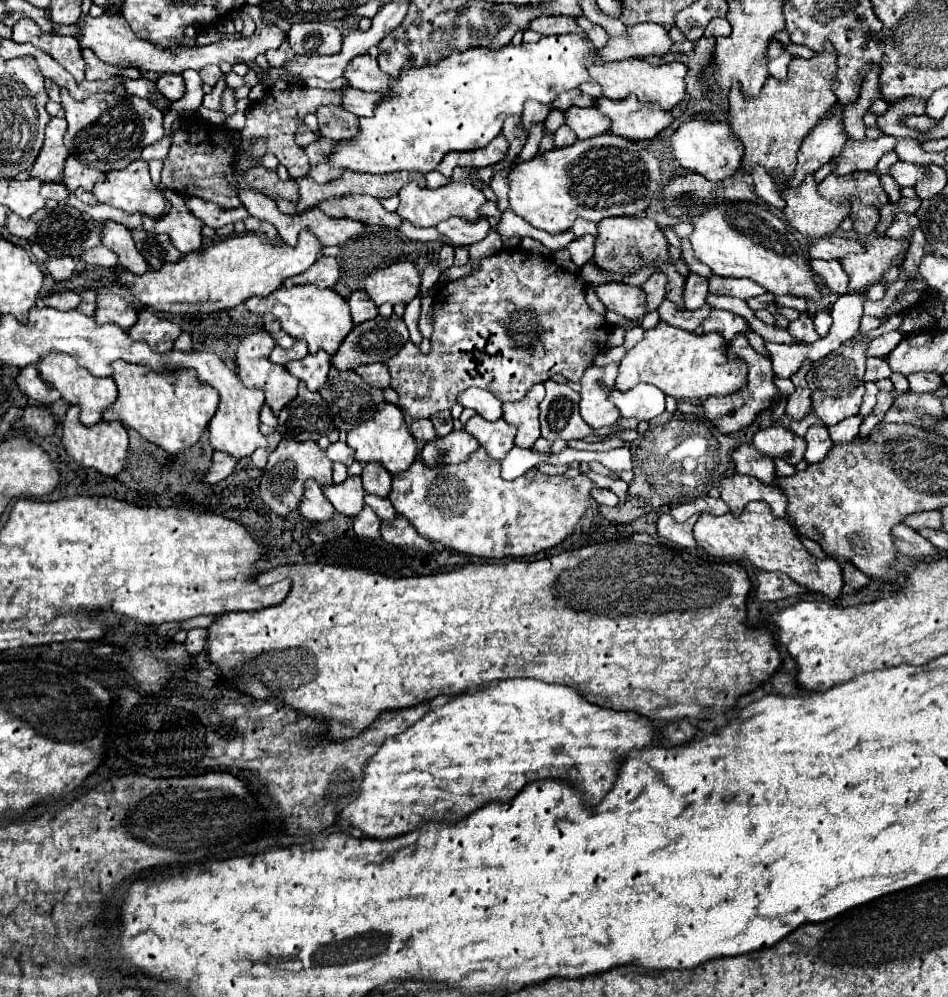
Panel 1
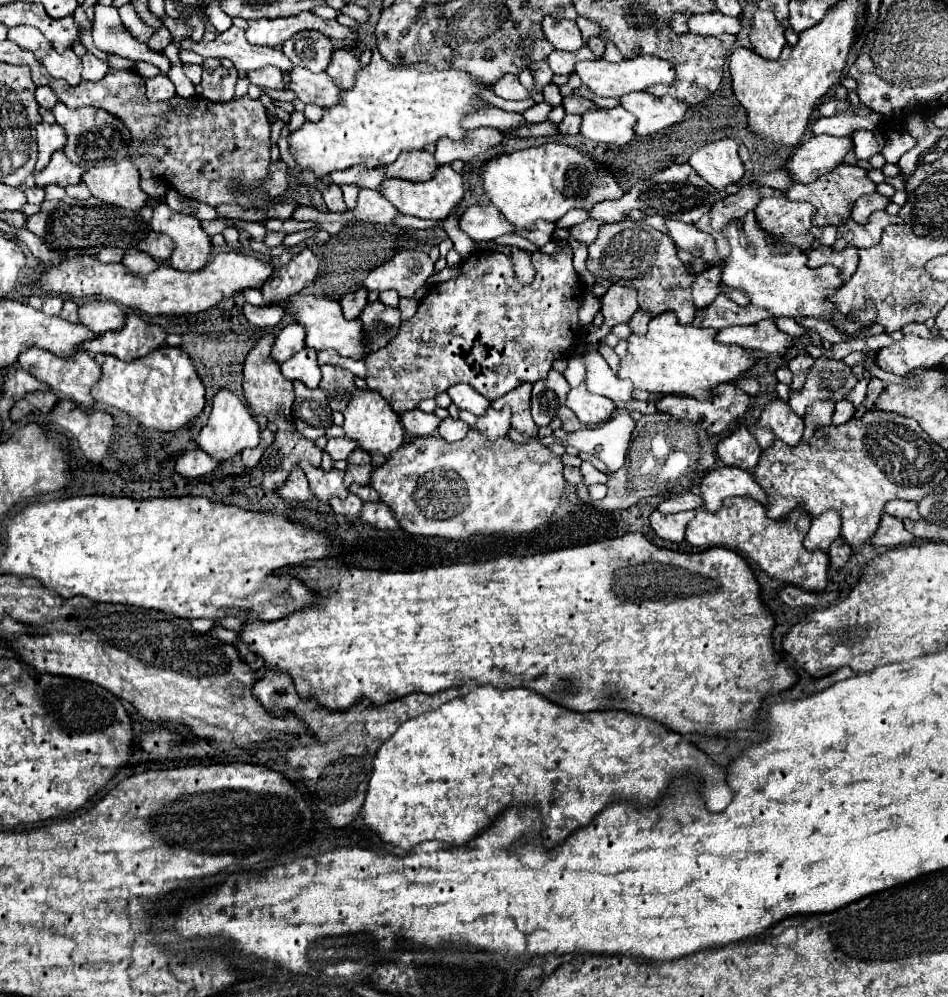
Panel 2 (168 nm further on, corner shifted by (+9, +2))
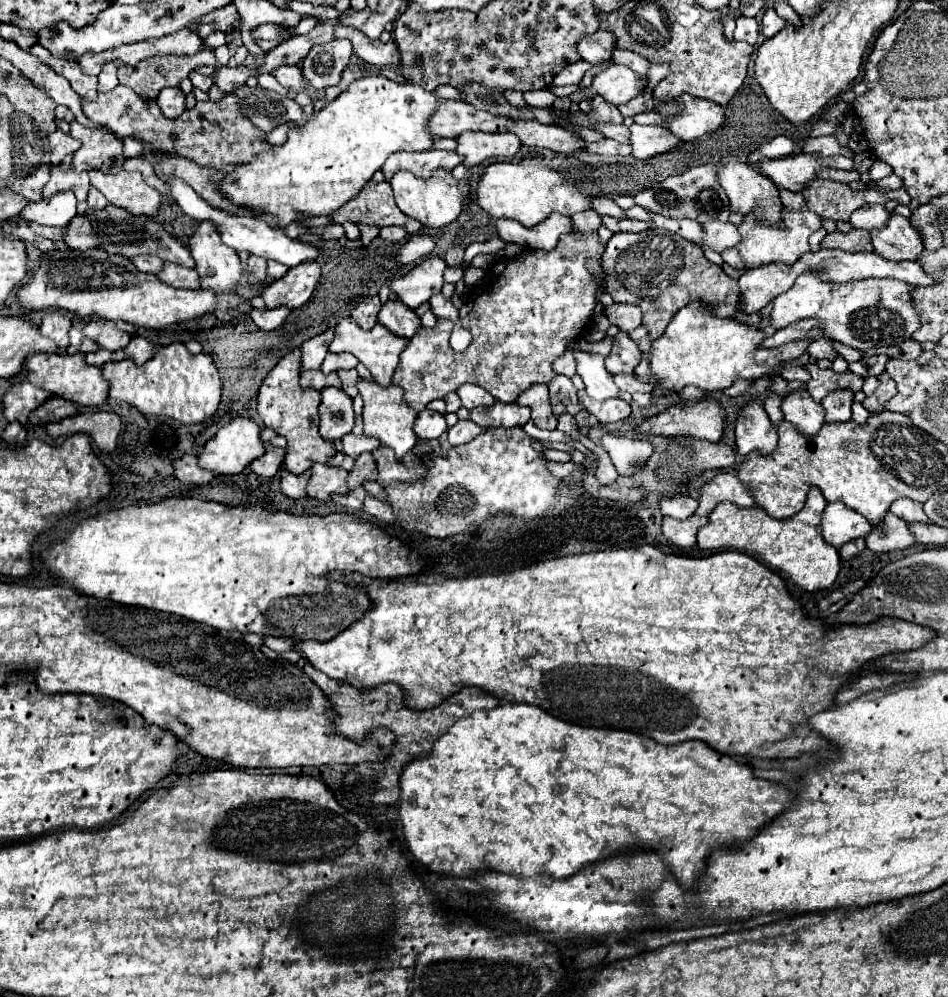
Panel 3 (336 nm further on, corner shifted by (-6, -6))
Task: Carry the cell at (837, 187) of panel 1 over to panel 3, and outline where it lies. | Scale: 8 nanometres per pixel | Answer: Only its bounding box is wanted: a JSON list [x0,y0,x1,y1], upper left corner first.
[779,181,867,221]

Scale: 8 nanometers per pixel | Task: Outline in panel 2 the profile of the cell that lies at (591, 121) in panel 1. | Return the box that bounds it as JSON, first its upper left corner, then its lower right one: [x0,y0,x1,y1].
[580,107,636,147]

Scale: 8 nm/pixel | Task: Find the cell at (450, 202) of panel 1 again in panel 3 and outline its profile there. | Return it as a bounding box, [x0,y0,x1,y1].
[391,169,463,229]

